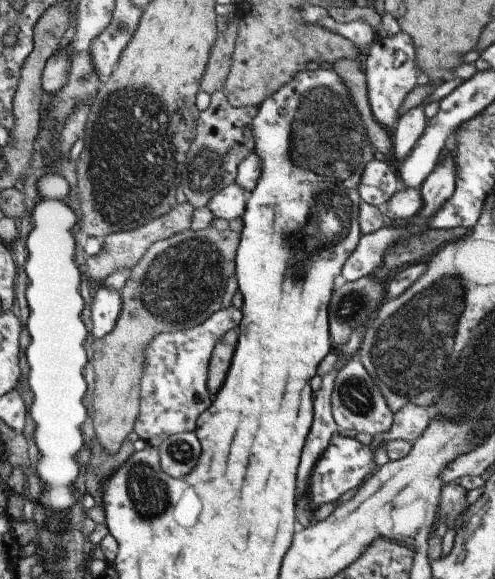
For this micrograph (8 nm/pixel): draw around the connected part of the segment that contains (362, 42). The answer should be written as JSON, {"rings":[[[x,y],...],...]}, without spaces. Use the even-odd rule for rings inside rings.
{"rings":[[[326,16],[323,19],[316,20],[314,23],[349,40],[362,53],[366,53],[367,48],[376,39],[376,35],[373,34],[374,29],[367,22],[361,22],[361,20],[335,24],[331,17]]]}

